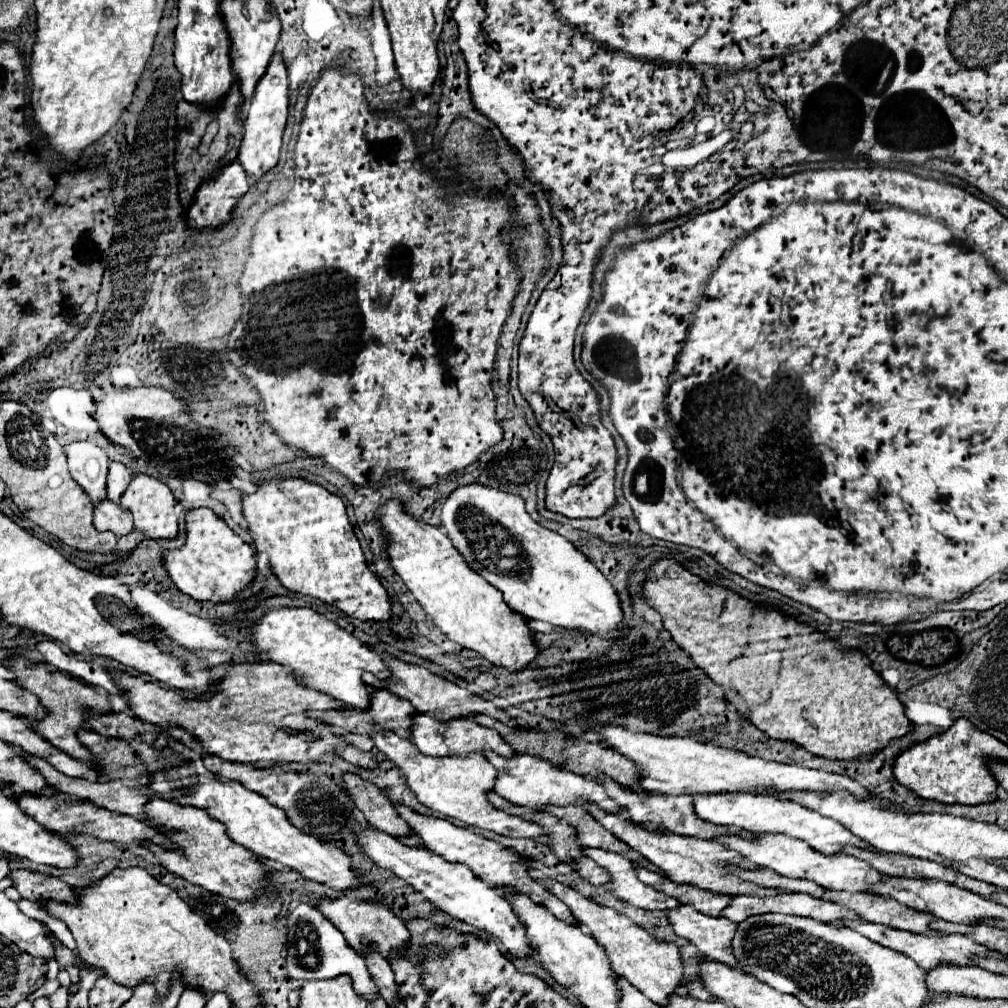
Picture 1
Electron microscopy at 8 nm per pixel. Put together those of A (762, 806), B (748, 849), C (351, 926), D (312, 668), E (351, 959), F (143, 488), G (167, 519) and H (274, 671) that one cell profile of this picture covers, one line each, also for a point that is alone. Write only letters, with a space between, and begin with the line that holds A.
A
B
C
D
E
F G
H

